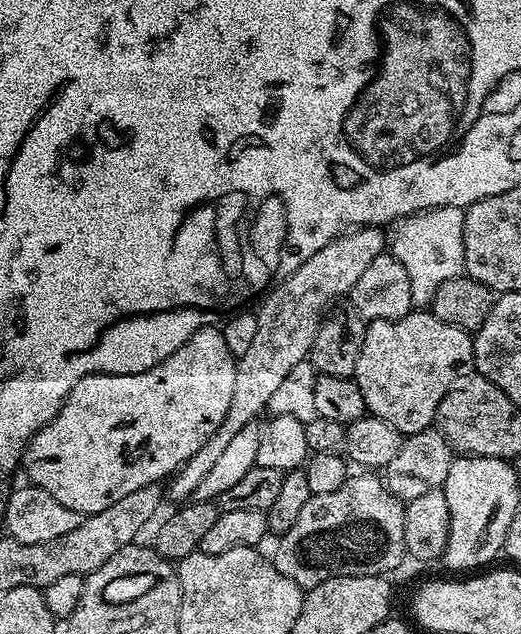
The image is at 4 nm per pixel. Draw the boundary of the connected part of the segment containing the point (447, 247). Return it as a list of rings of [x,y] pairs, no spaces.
[[[431,207],[429,211],[418,211],[401,220],[399,227],[402,228],[392,235],[392,253],[408,273],[408,285],[412,285],[412,301],[415,308],[425,308],[432,301],[436,289],[444,285],[444,281],[463,274],[466,265],[464,261],[465,216],[465,210],[461,207]]]

